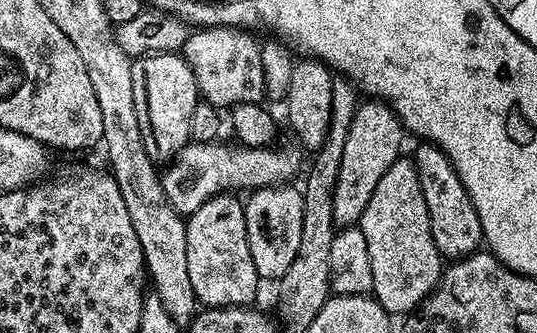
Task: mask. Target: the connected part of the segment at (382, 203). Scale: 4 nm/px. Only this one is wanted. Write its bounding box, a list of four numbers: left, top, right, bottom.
[358,160,446,315]

